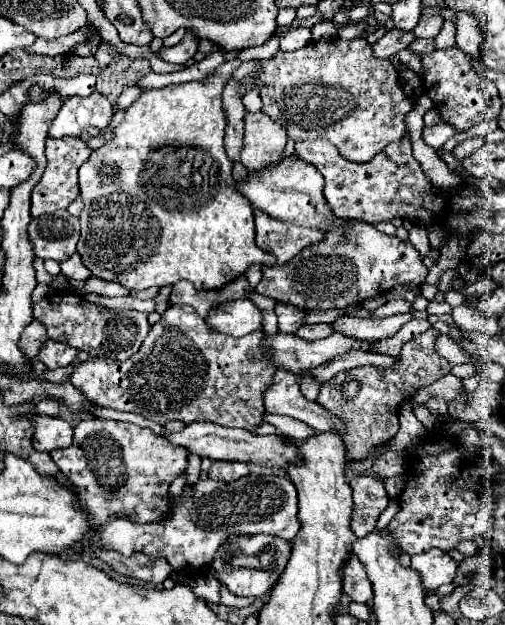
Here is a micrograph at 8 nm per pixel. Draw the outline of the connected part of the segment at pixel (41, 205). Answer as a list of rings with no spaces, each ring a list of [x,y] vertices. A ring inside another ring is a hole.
[[[64,137],[64,139],[46,139],[46,157],[48,167],[40,179],[40,183],[32,189],[32,217],[52,213],[56,209],[66,209],[74,199],[80,197],[78,191],[78,169],[90,157],[92,149],[84,139]]]

